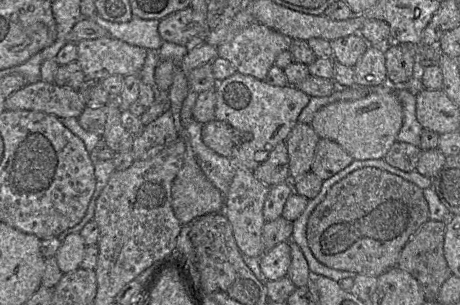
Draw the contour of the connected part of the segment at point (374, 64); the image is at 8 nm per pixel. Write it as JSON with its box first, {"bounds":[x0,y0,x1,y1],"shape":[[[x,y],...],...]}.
{"bounds":[353,45,389,86],"shape":[[[368,45],[353,66],[355,86],[389,85],[383,49]]]}

